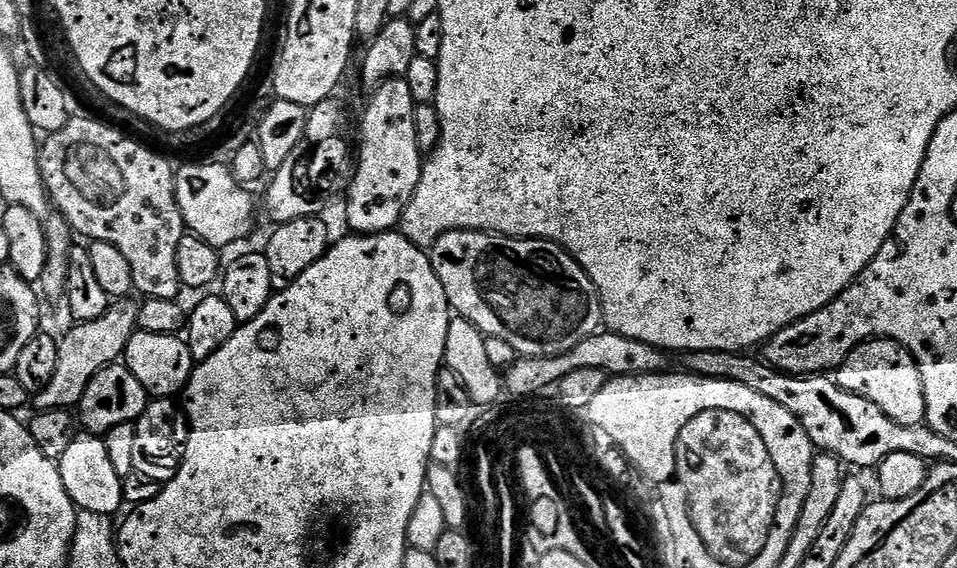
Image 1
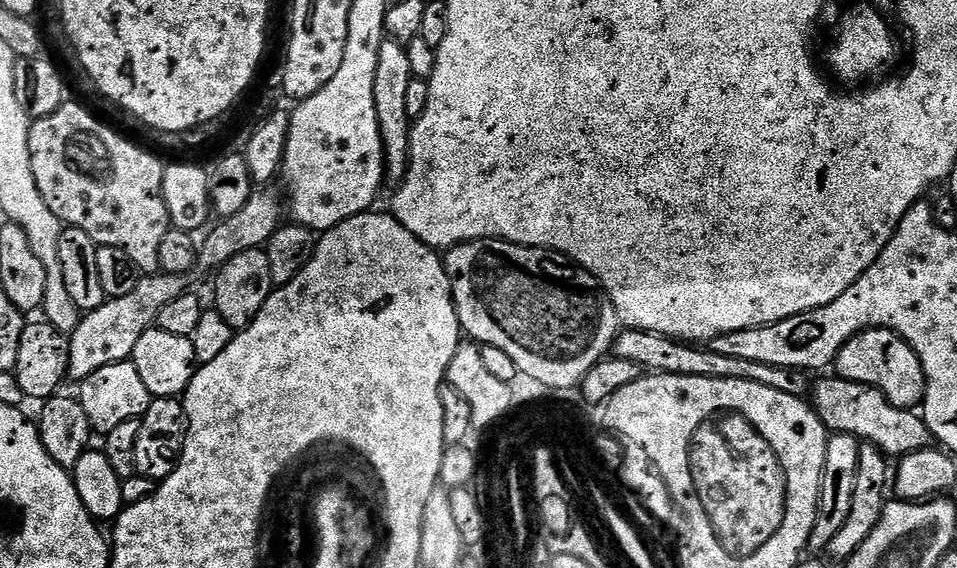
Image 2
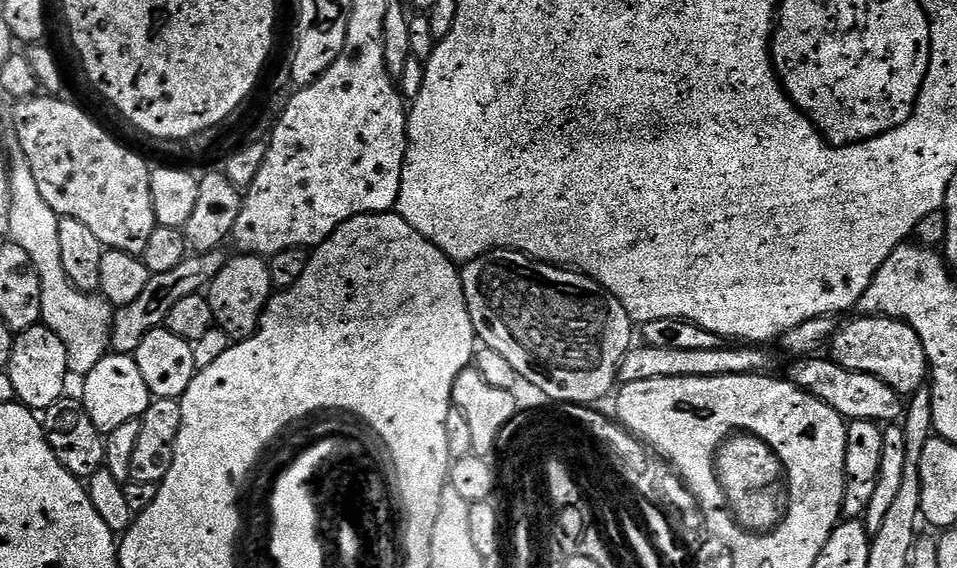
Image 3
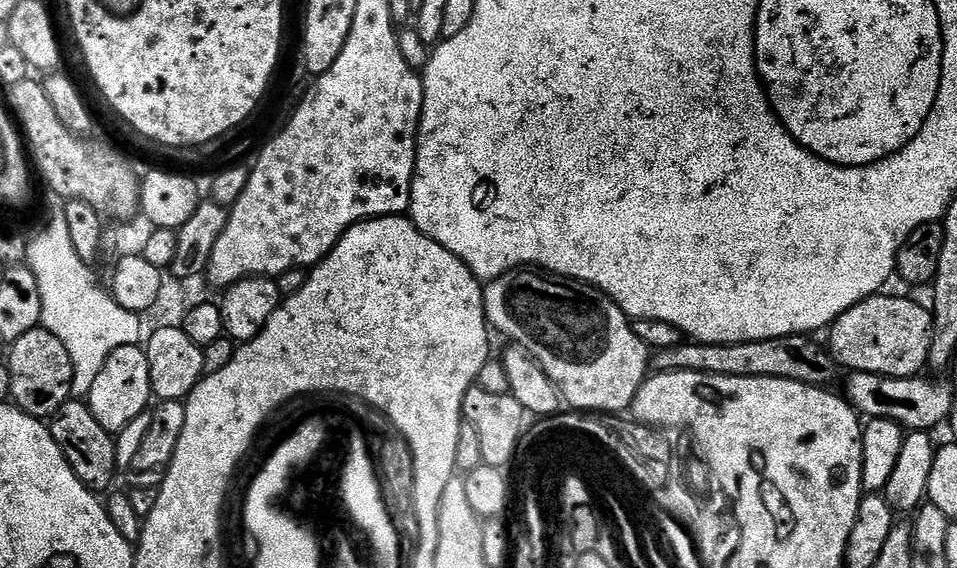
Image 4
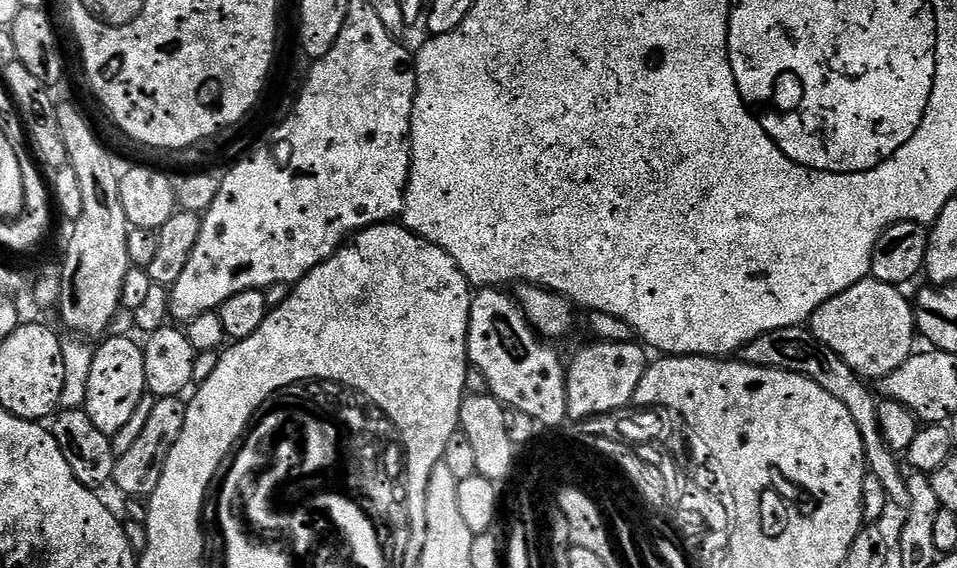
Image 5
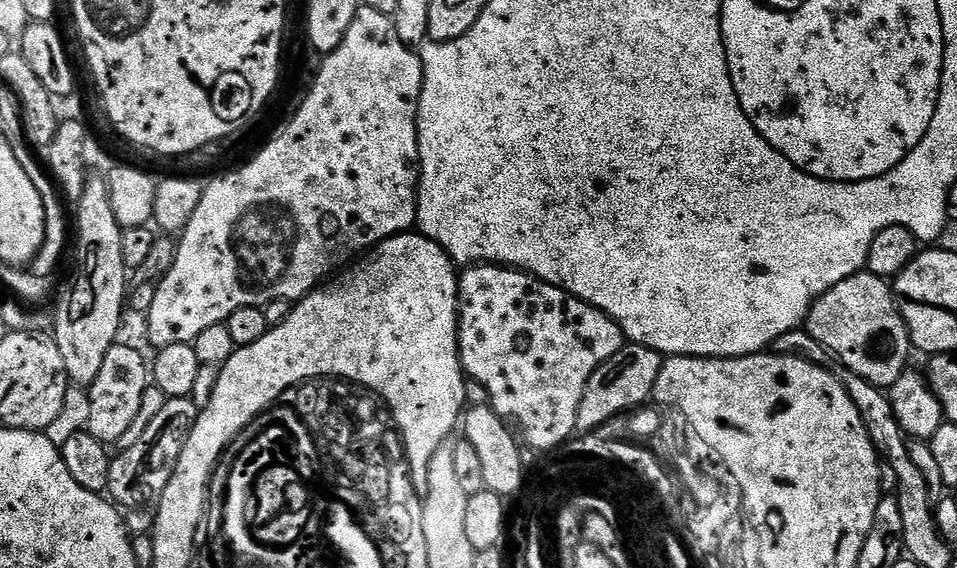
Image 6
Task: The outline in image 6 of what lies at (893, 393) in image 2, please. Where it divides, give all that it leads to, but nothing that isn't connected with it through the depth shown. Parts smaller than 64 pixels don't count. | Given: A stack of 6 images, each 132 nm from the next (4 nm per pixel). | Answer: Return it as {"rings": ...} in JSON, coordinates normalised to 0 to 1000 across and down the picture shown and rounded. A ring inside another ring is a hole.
{"rings":[[[906,475],[893,479],[855,523],[844,548],[842,583],[863,609],[881,646],[918,683],[932,683],[950,646],[949,620],[954,618],[953,599],[932,518],[932,502],[925,488]]]}

